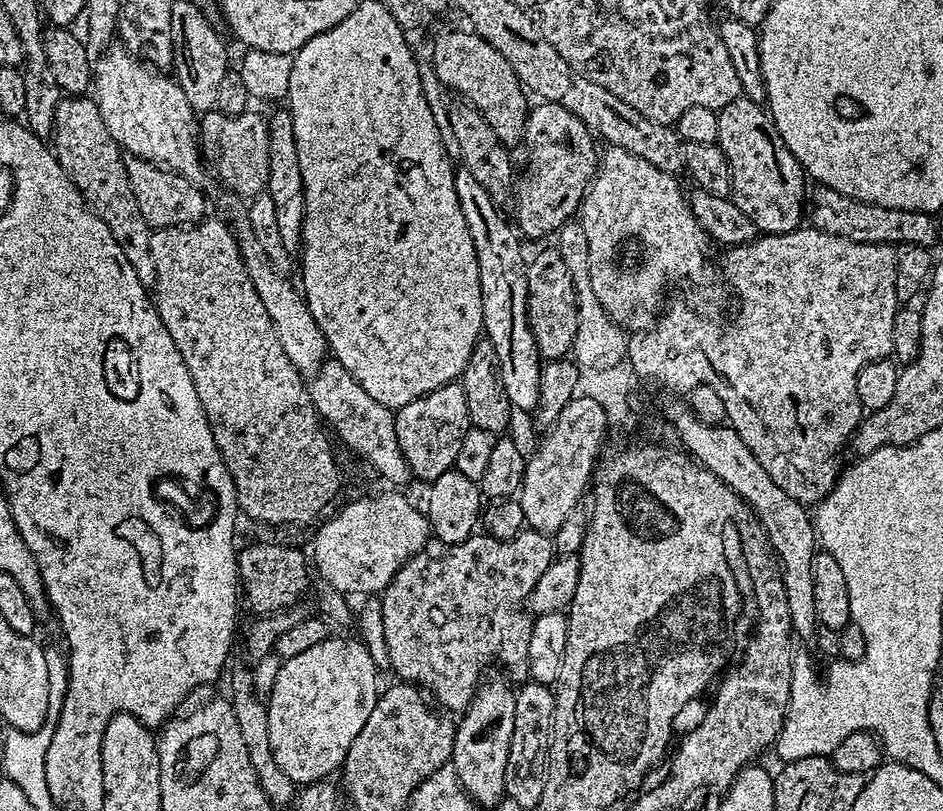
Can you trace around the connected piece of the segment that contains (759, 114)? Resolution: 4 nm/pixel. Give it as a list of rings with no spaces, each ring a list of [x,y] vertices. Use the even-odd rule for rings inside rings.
[[[743,94],[725,108],[717,111],[719,144],[730,166],[732,195],[738,210],[754,222],[761,233],[777,236],[801,227],[806,216],[806,201],[810,196],[809,185],[804,185],[806,173],[803,166],[790,154],[782,134],[774,126],[771,115],[763,103]]]

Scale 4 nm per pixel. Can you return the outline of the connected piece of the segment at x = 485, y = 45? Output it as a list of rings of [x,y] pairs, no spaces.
[[[448,30],[435,38],[430,59],[445,89],[454,90],[463,101],[475,106],[494,128],[500,141],[514,146],[523,139],[530,111],[528,96],[510,62],[494,46],[471,30]]]

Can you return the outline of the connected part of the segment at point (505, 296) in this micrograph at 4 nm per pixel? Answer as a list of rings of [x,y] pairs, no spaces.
[[[460,166],[455,169],[454,190],[458,194],[458,206],[462,206],[462,214],[466,218],[466,226],[470,229],[470,238],[474,241],[474,254],[478,258],[478,278],[482,290],[482,318],[484,319],[483,335],[494,342],[494,351],[498,354],[498,366],[502,366],[502,382],[506,386],[506,394],[510,398],[513,409],[535,409],[540,403],[540,372],[542,357],[536,345],[536,338],[528,321],[528,260],[524,256],[524,248],[517,229],[508,225],[505,213],[490,202],[490,194],[482,187],[474,174]]]

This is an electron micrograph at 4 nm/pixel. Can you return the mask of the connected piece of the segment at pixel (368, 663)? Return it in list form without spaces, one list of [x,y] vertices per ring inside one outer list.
[[[327,638],[281,663],[267,701],[267,722],[274,762],[294,784],[315,784],[343,765],[354,738],[376,705],[376,671],[378,665],[370,650],[356,638]]]

